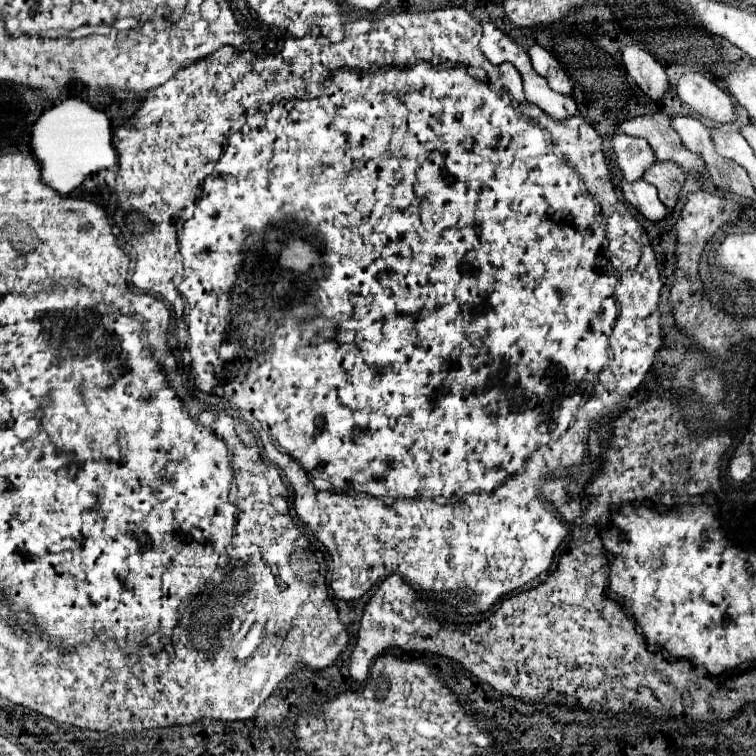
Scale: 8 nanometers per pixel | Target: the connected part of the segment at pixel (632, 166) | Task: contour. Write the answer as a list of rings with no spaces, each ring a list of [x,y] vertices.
[[[614,133],[610,135],[610,143],[614,151],[614,161],[628,181],[640,179],[644,169],[648,169],[648,165],[656,161],[652,147],[644,139]]]

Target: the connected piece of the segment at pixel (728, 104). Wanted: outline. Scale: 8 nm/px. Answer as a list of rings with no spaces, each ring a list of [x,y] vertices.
[[[688,71],[680,75],[676,83],[676,93],[696,113],[708,115],[716,123],[730,123],[736,119],[732,97],[722,91],[716,81],[708,79],[702,73]]]

